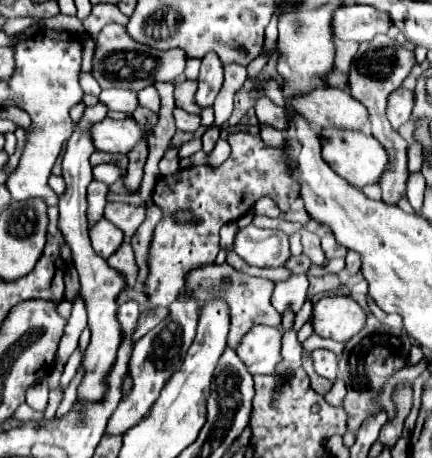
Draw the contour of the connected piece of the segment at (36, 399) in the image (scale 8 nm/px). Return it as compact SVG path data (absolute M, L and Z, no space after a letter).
M42 380L42 382L34 384L32 388L28 388L28 392L26 392L26 404L32 410L38 410L38 412L46 410L46 406L48 406L48 382L46 380Z

